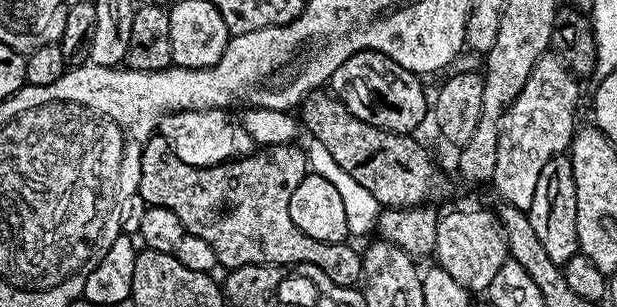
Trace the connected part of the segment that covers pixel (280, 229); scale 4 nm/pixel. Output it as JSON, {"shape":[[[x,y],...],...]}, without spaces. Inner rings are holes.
{"shape":[[[155,134],[142,151],[136,192],[141,196],[143,205],[172,210],[172,214],[180,218],[189,235],[204,238],[204,242],[208,242],[208,246],[216,250],[216,258],[223,269],[229,270],[249,264],[311,264],[320,266],[320,270],[324,270],[324,274],[328,274],[328,278],[332,278],[336,286],[353,288],[362,280],[362,257],[359,249],[354,249],[350,242],[333,244],[308,238],[308,234],[304,234],[294,225],[292,214],[288,214],[292,190],[296,190],[296,186],[300,186],[302,179],[308,175],[306,156],[294,147],[290,144],[262,146],[248,156],[228,160],[224,164],[213,164],[210,168],[197,168],[188,166],[188,162],[180,162],[180,158],[176,158],[164,137]]]}

